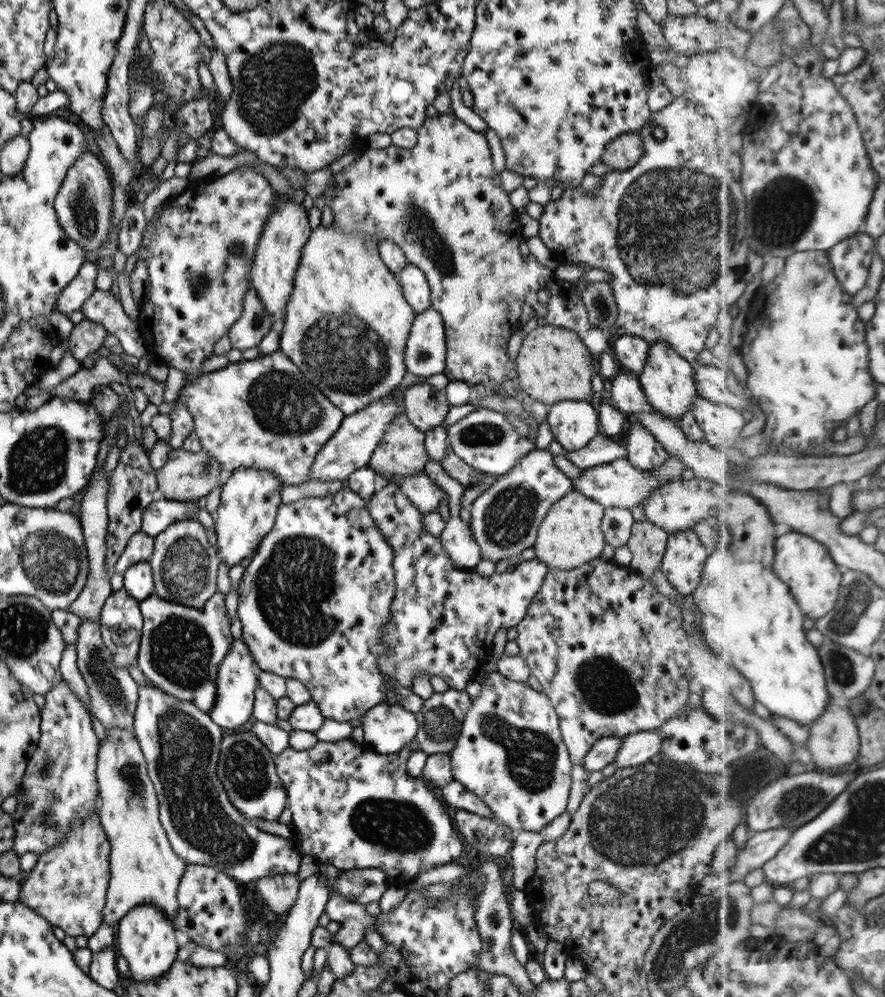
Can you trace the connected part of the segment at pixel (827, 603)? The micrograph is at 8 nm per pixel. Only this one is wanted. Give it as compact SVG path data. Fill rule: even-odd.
M796 530L777 540L775 571L790 585L807 617L820 620L828 617L838 606L841 598L844 569L836 562L831 550L812 535Z

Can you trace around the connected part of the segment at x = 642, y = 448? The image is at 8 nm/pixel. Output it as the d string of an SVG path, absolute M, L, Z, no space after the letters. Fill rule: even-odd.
M639 422L632 423L630 431L623 432L621 437L627 450L625 458L632 466L645 472L664 464L670 455L655 436Z

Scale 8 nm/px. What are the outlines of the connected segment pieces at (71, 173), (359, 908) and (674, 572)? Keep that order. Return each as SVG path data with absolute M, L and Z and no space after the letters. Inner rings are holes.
M86 151L68 169L53 204L64 233L85 252L100 251L113 226L113 180L110 176L104 164Z
M341 894L330 895L325 912L330 920L340 924L334 941L347 949L364 941L366 929L374 927L377 921L377 915L370 914L365 905L352 902Z
M693 529L674 532L667 538L660 568L680 595L691 595L700 585L708 555Z

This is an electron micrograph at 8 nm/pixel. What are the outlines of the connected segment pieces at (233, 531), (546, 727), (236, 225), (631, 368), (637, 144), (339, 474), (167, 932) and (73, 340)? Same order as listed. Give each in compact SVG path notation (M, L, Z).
M237 468L221 486L221 499L215 516L217 553L229 567L239 565L246 556L256 552L260 541L275 525L282 482L269 470Z
M499 671L488 673L487 677L480 682L481 693L471 702L471 708L466 712L466 717L462 722L462 729L458 740L456 741L454 750L449 753L452 763L453 780L461 782L466 790L470 790L479 796L486 806L490 807L493 812L494 819L498 820L502 825L510 827L512 830L519 831L539 831L547 824L550 824L554 818L560 816L567 810L567 804L570 798L572 784L572 767L573 762L569 755L566 743L560 730L560 719L551 705L550 699L543 692L534 690L530 685L524 682L516 682L506 678Z
M240 166L240 168L232 170L226 176L208 182L203 180L191 182L190 186L179 195L175 195L172 199L164 201L159 217L154 217L145 226L146 232L143 234L144 242L138 251L138 257L140 259L147 259L149 286L146 288L145 300L140 302L141 317L138 323L139 331L145 340L145 346L149 348L150 353L157 361L168 367L172 366L183 371L187 375L187 383L192 380L199 380L200 376L202 376L203 362L214 354L214 344L216 344L216 341L222 338L224 334L228 334L231 326L242 316L244 295L247 293L247 288L249 288L249 271L256 254L258 241L260 241L260 236L262 235L262 231L264 231L264 225L267 224L272 211L275 210L275 204L279 200L277 196L279 194L272 189L270 181L264 178L260 172L250 170L246 166Z
M636 335L615 336L610 349L616 354L616 361L624 370L632 374L642 374L648 354L649 344Z
M637 132L620 135L606 146L600 164L609 166L612 171L624 171L632 168L642 157L642 142Z
M390 392L390 394L383 396L381 399L368 403L365 409L354 414L345 415L340 428L318 451L311 466L311 478L309 480L342 481L348 479L355 470L368 467L372 454L374 454L374 450L379 445L379 440L383 437L384 431L399 412L405 412L405 406L399 399L395 399Z
M142 903L130 909L116 926L118 950L128 961L131 977L135 981L149 981L164 974L177 959L179 949L174 936L175 926L165 912L154 903Z
M86 318L73 326L69 336L69 349L72 356L79 361L88 358L103 346L104 338L108 334L106 328L97 322Z

